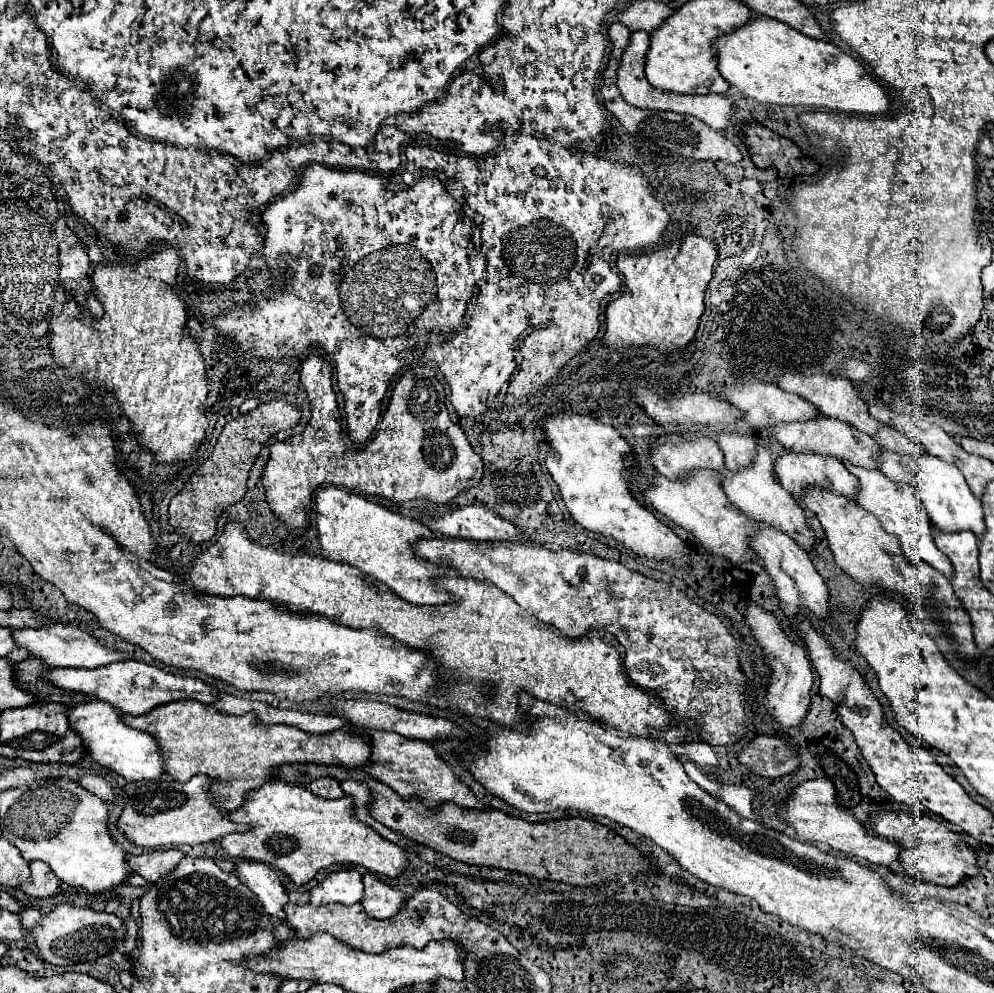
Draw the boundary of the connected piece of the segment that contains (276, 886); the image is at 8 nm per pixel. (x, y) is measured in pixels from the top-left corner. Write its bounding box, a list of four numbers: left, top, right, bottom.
[234,861,288,919]

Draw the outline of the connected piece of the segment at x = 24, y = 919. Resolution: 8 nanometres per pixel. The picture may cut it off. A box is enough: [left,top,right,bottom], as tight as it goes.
[20,907,42,929]

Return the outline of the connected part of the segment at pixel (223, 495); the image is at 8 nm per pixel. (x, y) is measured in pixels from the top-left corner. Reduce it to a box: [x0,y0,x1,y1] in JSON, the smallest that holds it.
[170,403,300,543]

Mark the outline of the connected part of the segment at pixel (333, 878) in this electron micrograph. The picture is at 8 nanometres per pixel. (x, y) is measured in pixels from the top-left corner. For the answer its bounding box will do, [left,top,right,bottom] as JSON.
[310,869,364,907]

